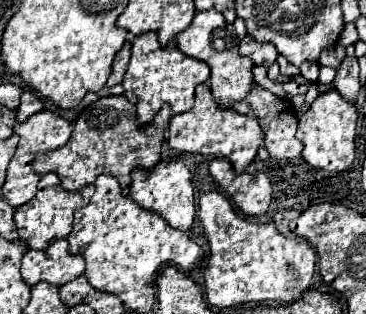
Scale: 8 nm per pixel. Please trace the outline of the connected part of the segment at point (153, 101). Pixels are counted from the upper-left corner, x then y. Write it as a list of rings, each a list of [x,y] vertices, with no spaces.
[[[142,33],[142,35],[134,37],[134,41],[132,41],[132,57],[130,57],[122,87],[124,87],[124,97],[136,105],[138,123],[144,127],[154,119],[154,115],[162,109],[164,103],[168,103],[172,107],[172,111],[176,111],[176,113],[190,111],[194,105],[196,85],[206,83],[208,77],[210,77],[208,65],[198,59],[186,57],[176,47],[176,41],[170,41],[170,45],[160,47],[158,35]]]

